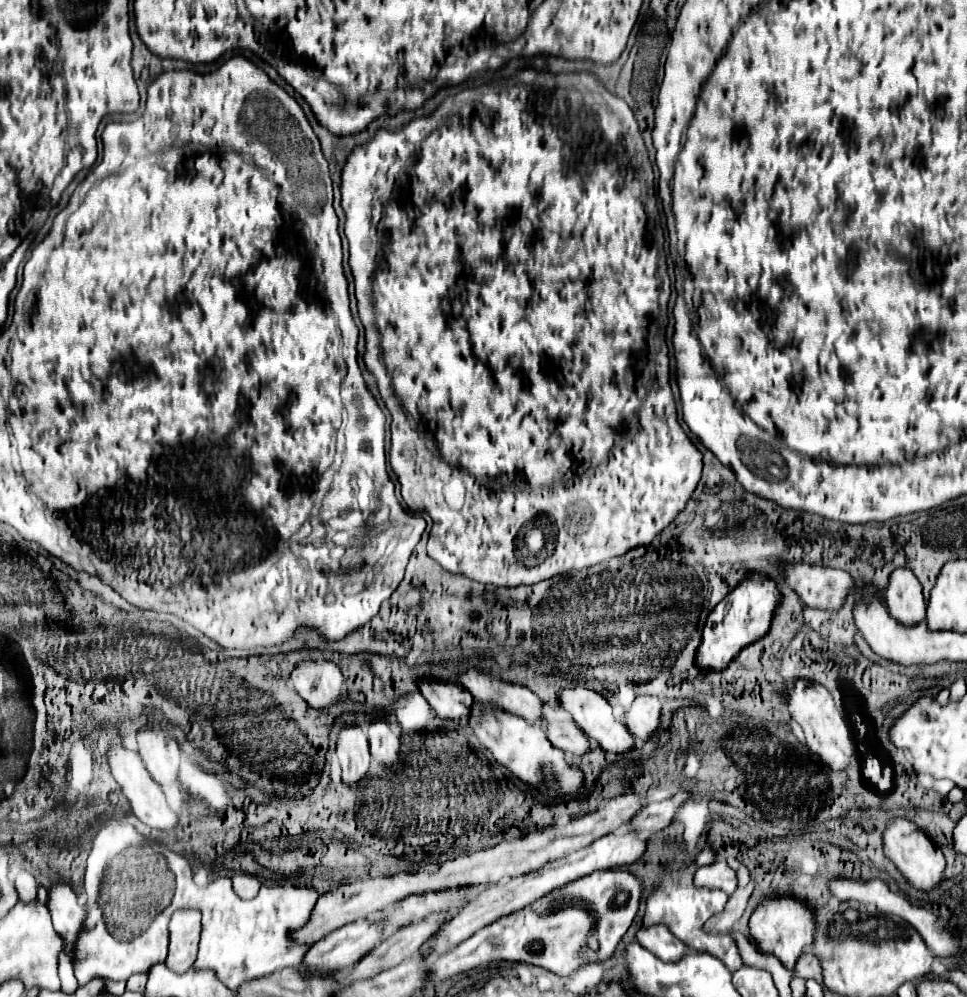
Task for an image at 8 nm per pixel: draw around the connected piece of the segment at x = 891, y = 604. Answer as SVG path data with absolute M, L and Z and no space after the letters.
M895 568L885 588L885 604L891 616L907 626L917 624L927 610L921 584L909 568Z

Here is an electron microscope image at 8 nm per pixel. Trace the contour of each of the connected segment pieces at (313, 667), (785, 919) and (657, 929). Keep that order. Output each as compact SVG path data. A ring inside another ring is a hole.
M303 660L291 672L291 684L313 708L325 708L339 700L343 692L343 674L335 662Z
M793 894L767 896L765 900L761 900L761 904L753 910L749 918L749 936L753 940L753 946L761 954L777 956L789 972L795 970L797 960L805 954L805 950L813 946L815 932L817 932L815 910Z
M665 924L641 926L637 932L637 942L657 958L667 962L675 962L683 954L687 954L687 946L679 942L679 938L675 938Z

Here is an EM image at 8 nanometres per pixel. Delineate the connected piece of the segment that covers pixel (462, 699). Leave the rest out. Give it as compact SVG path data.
M423 678L423 680L417 680L417 688L425 696L429 706L437 712L439 718L461 720L469 716L473 698L463 686L453 682Z

